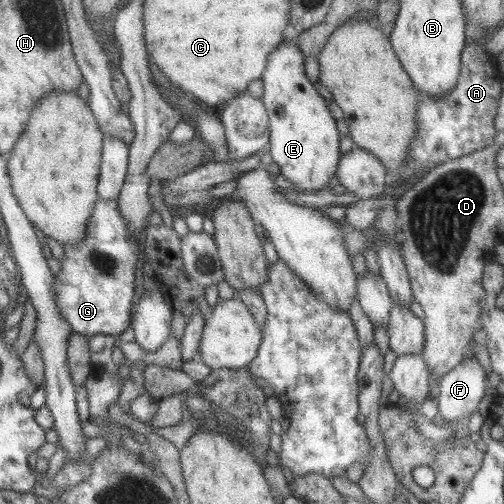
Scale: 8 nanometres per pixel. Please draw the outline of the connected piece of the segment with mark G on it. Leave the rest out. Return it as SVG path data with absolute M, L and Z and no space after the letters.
M97 197L87 221L84 238L76 244L62 246L64 254L59 263L59 271L54 276L53 291L57 311L73 332L90 337L93 335L118 335L130 327L131 302L135 294L134 280L141 243L136 242L119 213L117 197L101 199Z

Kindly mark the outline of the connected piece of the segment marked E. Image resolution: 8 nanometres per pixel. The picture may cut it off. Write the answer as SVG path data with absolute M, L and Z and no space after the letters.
M285 38L267 57L265 70L261 75L261 101L267 113L269 125L268 147L273 164L279 168L279 174L291 183L293 190L303 192L322 192L325 184L336 173L337 162L340 161L339 132L335 127L335 119L327 109L327 102L317 93L314 82L305 77L303 55L297 47L297 39Z

